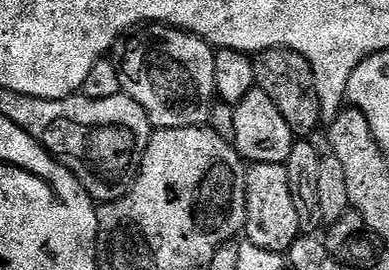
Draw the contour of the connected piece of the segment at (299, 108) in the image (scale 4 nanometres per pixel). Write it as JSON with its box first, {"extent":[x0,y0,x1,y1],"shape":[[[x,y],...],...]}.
{"extent":[254,49,323,139],"shape":[[[265,49],[254,57],[256,79],[254,84],[272,103],[276,103],[276,111],[284,115],[284,123],[293,131],[295,138],[306,139],[323,124],[322,108],[316,95],[312,67],[304,55],[291,49]]]}

